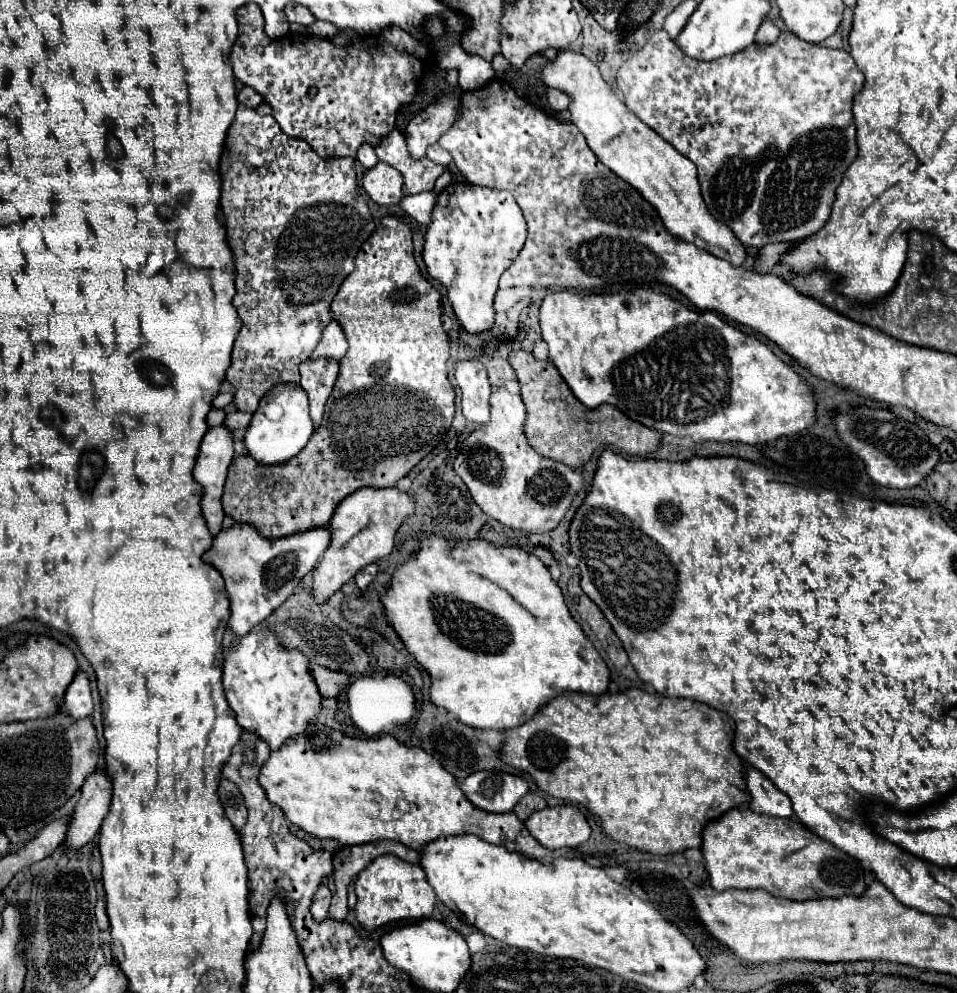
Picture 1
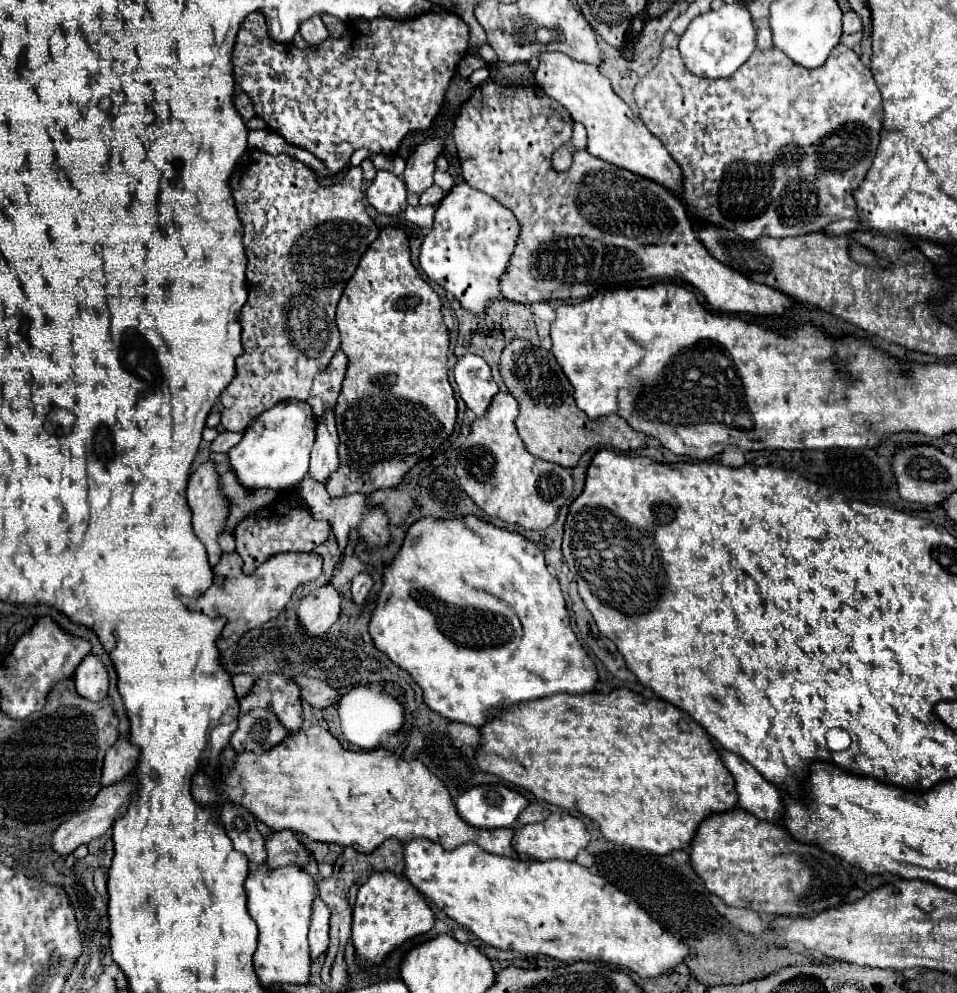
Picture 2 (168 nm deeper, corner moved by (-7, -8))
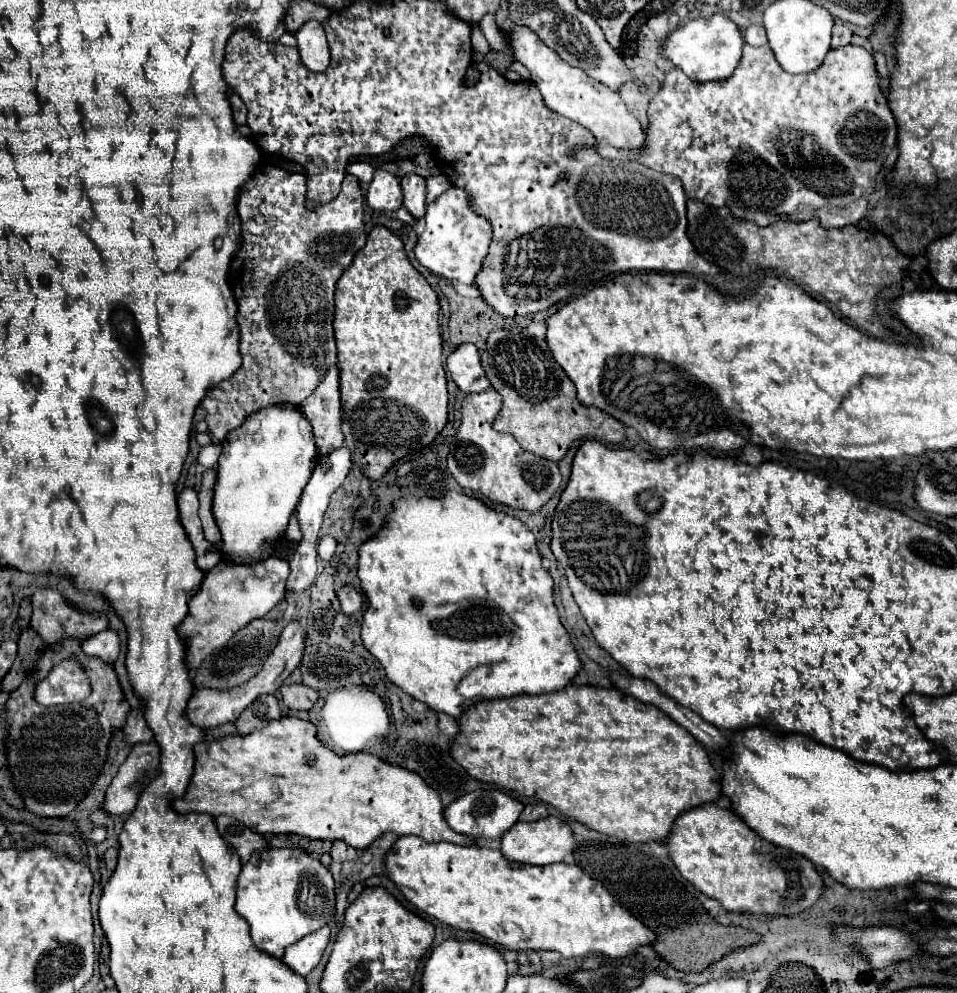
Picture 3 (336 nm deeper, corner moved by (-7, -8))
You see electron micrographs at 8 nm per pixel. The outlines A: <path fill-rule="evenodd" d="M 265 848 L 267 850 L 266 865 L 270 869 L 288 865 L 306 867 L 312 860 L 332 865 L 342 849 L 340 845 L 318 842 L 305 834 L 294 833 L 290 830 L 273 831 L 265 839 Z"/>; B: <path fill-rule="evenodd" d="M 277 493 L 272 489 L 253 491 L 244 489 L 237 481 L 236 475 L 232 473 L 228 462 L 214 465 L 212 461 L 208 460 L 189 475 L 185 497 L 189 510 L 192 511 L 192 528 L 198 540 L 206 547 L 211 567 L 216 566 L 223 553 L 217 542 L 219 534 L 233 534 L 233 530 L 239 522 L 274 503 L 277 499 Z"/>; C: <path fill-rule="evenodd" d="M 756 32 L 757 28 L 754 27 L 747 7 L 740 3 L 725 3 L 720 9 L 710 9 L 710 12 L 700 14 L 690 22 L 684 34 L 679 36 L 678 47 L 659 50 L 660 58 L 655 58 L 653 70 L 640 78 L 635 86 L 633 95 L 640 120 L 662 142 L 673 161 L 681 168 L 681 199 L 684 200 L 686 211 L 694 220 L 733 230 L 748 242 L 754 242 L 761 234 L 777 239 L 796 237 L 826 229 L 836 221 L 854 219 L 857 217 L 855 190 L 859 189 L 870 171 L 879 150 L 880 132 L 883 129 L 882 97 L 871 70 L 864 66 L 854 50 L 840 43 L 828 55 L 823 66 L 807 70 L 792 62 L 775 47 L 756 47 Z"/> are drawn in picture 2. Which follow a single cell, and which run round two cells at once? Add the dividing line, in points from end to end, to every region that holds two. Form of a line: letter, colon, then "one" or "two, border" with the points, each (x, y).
A: two, border (295, 833), (296, 839), (313, 859)
B: two, border (215, 465), (218, 478), (218, 492), (228, 505), (228, 512), (222, 529), (223, 532)
C: two, border (677, 47), (684, 66), (695, 75), (708, 78), (729, 76), (749, 58), (756, 47)

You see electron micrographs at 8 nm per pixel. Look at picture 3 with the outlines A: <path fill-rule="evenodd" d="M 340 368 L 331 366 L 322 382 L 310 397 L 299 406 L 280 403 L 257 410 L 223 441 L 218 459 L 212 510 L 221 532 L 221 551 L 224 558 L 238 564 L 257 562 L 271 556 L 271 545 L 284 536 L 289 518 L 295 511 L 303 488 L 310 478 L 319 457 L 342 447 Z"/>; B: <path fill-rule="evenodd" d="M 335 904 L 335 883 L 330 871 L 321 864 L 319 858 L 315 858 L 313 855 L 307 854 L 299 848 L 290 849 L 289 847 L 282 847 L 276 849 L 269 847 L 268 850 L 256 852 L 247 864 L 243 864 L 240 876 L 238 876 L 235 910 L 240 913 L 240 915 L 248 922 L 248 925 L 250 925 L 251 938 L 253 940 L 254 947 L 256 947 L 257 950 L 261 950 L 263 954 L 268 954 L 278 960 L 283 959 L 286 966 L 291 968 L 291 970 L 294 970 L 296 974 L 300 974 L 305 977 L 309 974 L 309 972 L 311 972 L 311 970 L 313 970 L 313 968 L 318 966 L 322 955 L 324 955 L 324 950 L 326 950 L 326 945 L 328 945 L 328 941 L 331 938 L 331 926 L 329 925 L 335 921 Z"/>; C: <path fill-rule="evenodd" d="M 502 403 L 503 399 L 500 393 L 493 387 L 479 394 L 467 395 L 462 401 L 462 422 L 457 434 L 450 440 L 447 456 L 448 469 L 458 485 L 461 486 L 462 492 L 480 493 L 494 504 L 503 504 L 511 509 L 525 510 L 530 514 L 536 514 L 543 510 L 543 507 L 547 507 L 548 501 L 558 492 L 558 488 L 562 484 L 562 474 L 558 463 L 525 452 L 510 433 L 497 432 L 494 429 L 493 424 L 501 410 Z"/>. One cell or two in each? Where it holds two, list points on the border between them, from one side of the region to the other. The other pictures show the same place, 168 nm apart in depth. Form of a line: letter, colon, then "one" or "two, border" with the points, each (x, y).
A: two, border (299, 406), (300, 411), (311, 425), (314, 445), (319, 456)
B: two, border (328, 925), (323, 925), (295, 941), (284, 951), (283, 958)
C: one

